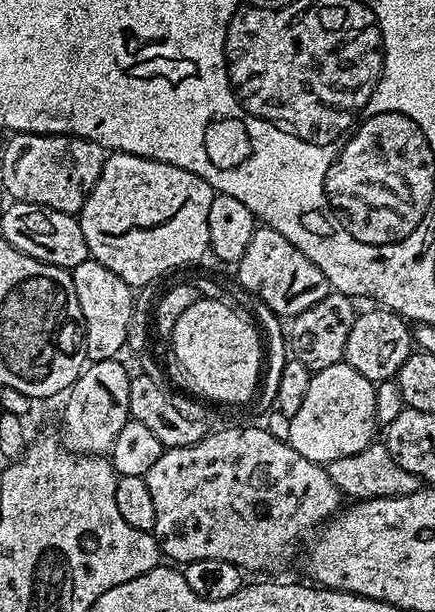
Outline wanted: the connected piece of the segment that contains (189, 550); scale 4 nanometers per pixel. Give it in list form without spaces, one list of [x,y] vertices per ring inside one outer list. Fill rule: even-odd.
[[[257,425],[257,427],[229,427],[226,431],[215,432],[214,435],[205,433],[202,434],[198,443],[162,450],[159,461],[155,461],[155,465],[151,465],[151,469],[145,474],[144,479],[147,481],[147,489],[151,489],[151,498],[155,504],[155,525],[151,534],[156,539],[157,546],[161,548],[162,556],[177,565],[207,561],[208,558],[213,558],[225,559],[227,562],[234,563],[245,573],[249,573],[249,571],[277,571],[296,553],[301,538],[308,531],[314,530],[313,532],[316,532],[322,524],[332,519],[343,507],[342,493],[339,489],[335,489],[335,481],[331,481],[328,470],[322,464],[307,461],[307,457],[295,453],[295,449],[291,449],[286,440],[271,437],[271,433],[267,433],[264,426],[261,425]]]

